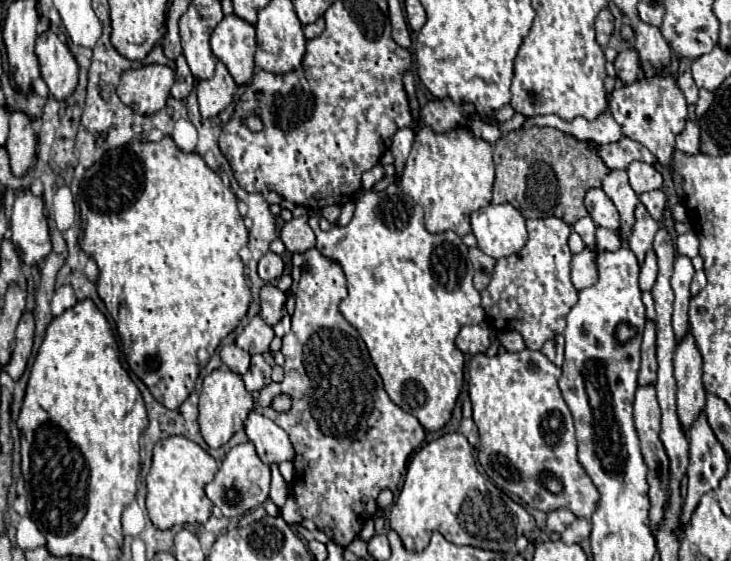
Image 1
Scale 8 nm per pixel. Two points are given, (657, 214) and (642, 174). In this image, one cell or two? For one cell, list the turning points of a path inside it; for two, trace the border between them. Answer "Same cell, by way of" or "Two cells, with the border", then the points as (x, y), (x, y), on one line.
Two cells, with the border (638, 196), (642, 195), (643, 193), (648, 193), (649, 191), (662, 189)

